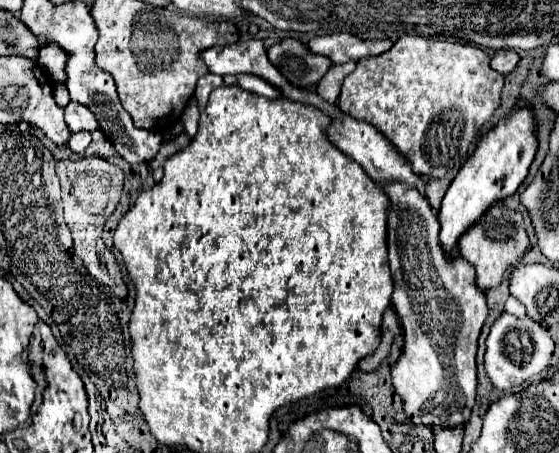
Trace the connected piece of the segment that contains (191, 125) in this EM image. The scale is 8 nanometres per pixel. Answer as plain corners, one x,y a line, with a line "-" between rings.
190,100
186,110
184,110
184,114
182,114
184,130
186,130
186,134
190,138
194,138
196,132
198,132
198,116
200,116
200,112
198,112
198,106
196,106
196,100

